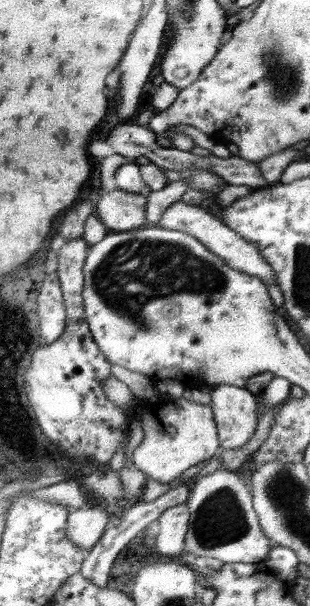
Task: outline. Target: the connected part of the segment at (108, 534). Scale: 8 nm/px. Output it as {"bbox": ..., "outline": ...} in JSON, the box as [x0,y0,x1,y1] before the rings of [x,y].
{"bbox":[80,482,193,587],"outline":[[[184,482],[172,487],[171,490],[163,493],[156,500],[152,502],[135,501],[129,509],[126,509],[120,519],[111,522],[111,524],[105,528],[105,533],[99,538],[99,541],[87,552],[88,556],[83,561],[80,567],[80,572],[90,580],[97,583],[98,586],[105,587],[109,576],[111,575],[111,567],[113,567],[113,561],[117,559],[119,552],[133,539],[137,537],[139,531],[147,530],[154,526],[156,519],[170,507],[181,505],[187,501],[193,485],[185,484]]]}

